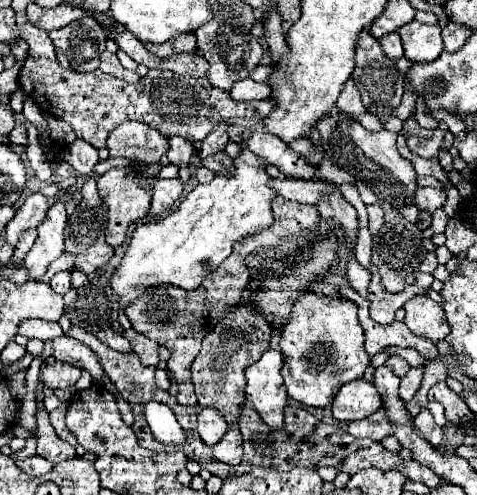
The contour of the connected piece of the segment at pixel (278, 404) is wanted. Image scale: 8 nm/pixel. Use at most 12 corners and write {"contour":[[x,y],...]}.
{"contour":[[268,349],[246,369],[246,399],[272,429],[288,405],[282,353]]}

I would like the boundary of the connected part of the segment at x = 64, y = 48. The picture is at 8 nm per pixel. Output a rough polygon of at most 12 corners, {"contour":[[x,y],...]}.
{"contour":[[84,17],[48,33],[58,63],[92,71],[106,31]]}

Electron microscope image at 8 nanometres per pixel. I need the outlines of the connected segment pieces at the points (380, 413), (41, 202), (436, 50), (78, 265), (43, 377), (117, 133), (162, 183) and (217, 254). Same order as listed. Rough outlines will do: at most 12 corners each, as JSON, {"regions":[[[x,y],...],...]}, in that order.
{"regions":[[[384,405],[366,419],[348,423],[348,433],[382,441],[392,435]],[[42,193],[28,195],[6,225],[16,247],[22,231],[38,227],[48,211]],[[410,21],[398,29],[404,55],[434,61],[440,25]],[[96,177],[68,219],[64,251],[74,269],[90,275],[114,249],[104,241],[108,207]],[[52,361],[40,369],[48,389],[66,389],[78,381],[82,369]],[[144,123],[118,125],[110,157],[154,167],[168,139]],[[158,179],[150,215],[170,209],[186,185],[180,179]],[[264,161],[196,185],[142,223],[110,285],[120,307],[192,291],[272,223]]]}

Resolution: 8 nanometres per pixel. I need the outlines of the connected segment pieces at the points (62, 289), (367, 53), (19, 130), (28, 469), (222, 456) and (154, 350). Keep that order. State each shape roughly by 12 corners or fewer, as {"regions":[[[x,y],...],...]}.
{"regions":[[[70,271],[52,277],[50,287],[64,295],[70,289]],[[360,31],[352,79],[382,123],[400,105],[404,75]],[[16,122],[9,140],[13,144],[27,145],[26,127]],[[38,455],[20,463],[26,475],[40,477],[52,469],[52,463]],[[232,425],[212,447],[218,461],[242,461],[242,435]],[[126,329],[124,337],[140,363],[158,363],[158,343]]]}

